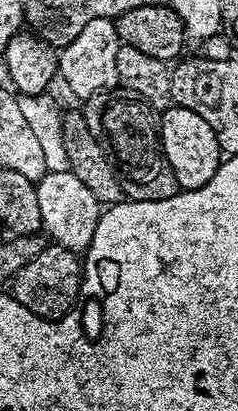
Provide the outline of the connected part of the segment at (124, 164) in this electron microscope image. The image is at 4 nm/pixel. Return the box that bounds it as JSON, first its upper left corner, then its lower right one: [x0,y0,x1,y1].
[80,90,180,200]

